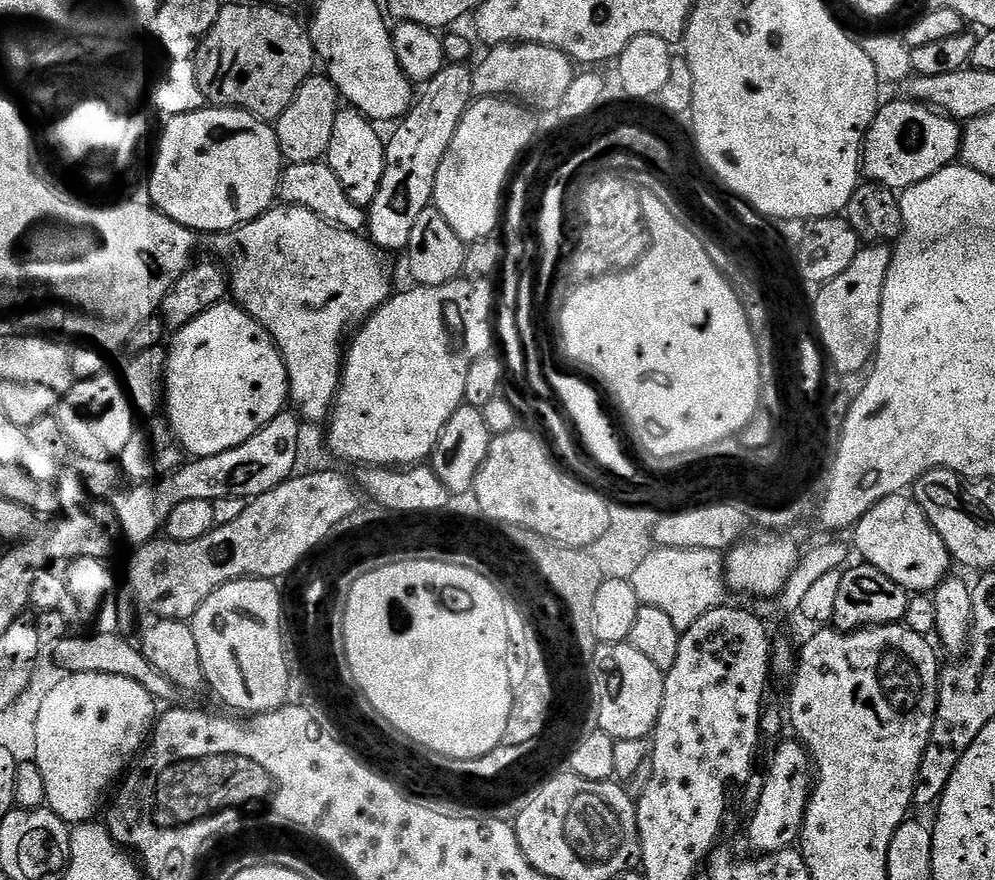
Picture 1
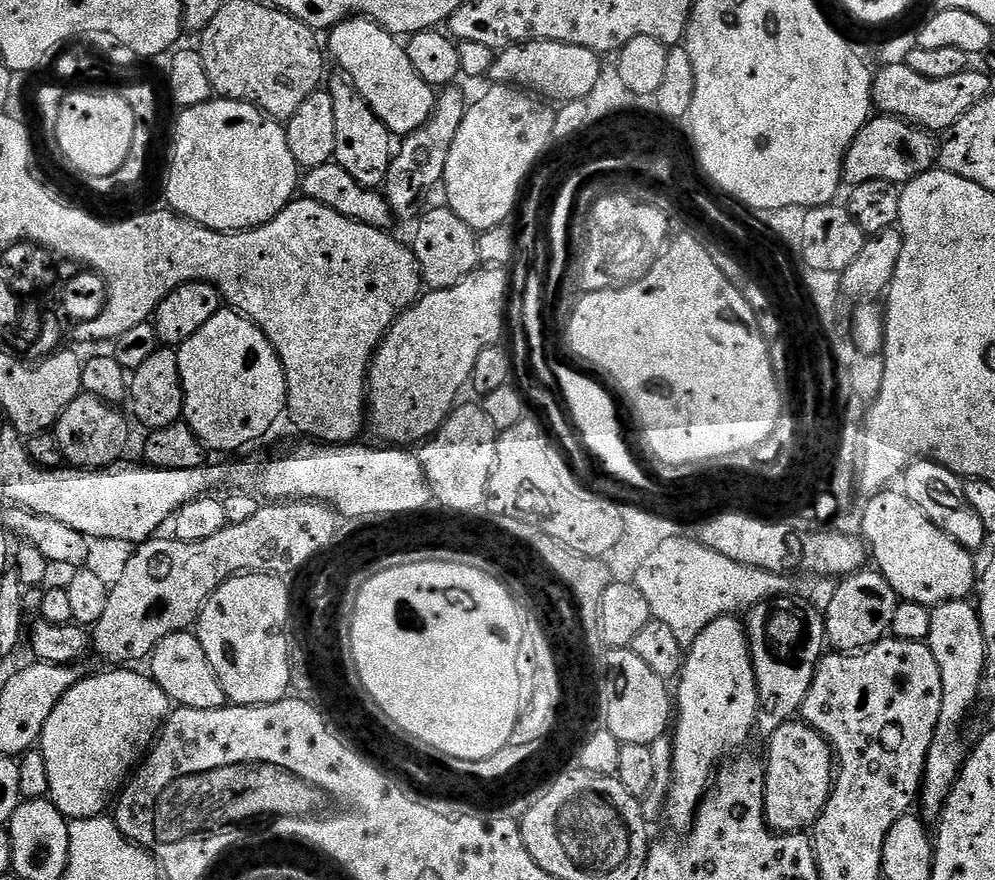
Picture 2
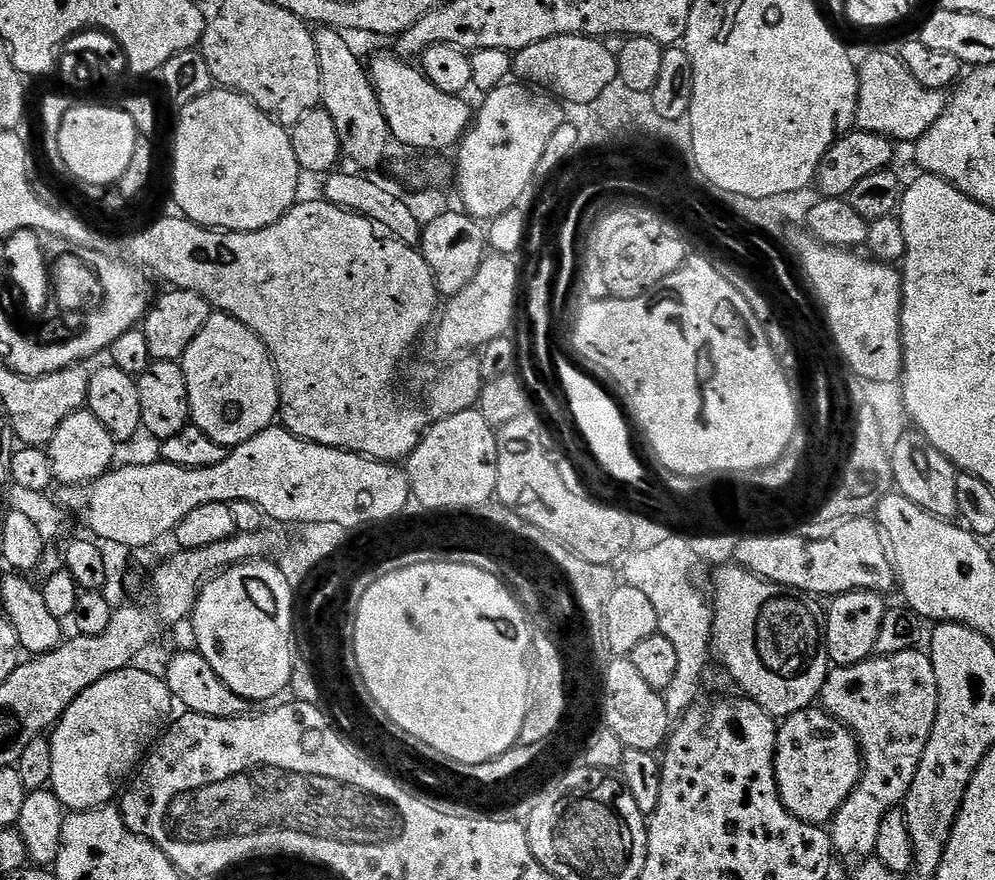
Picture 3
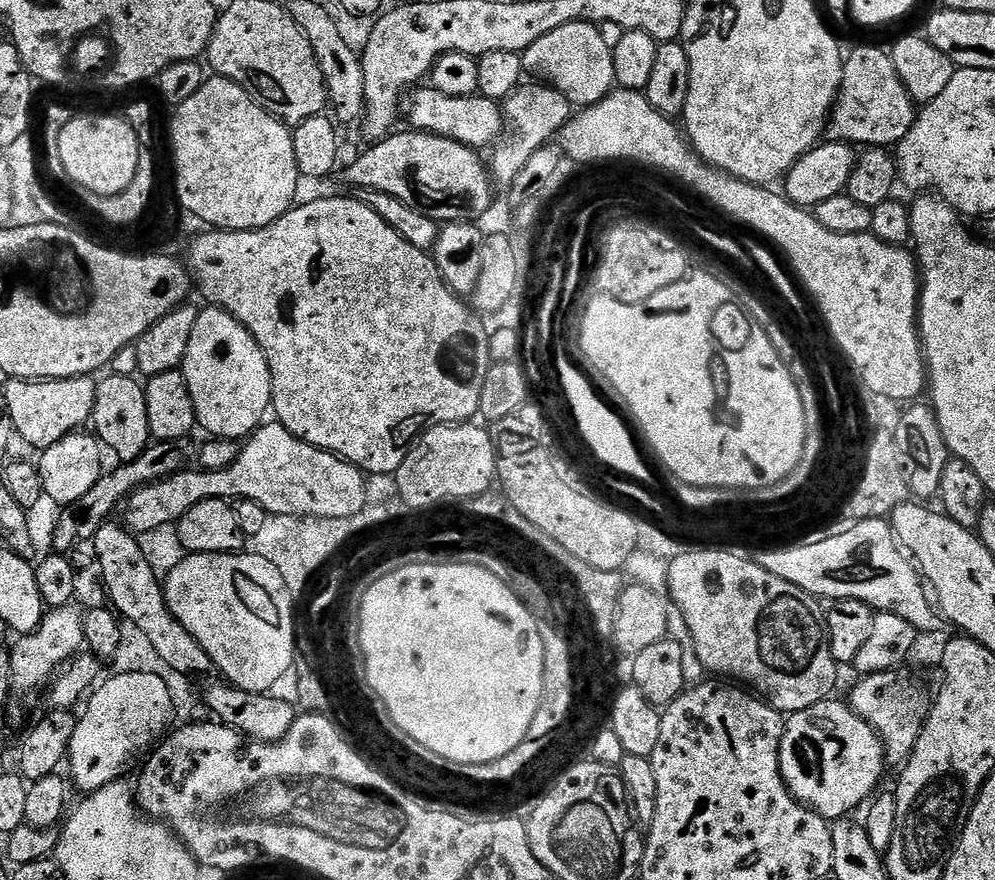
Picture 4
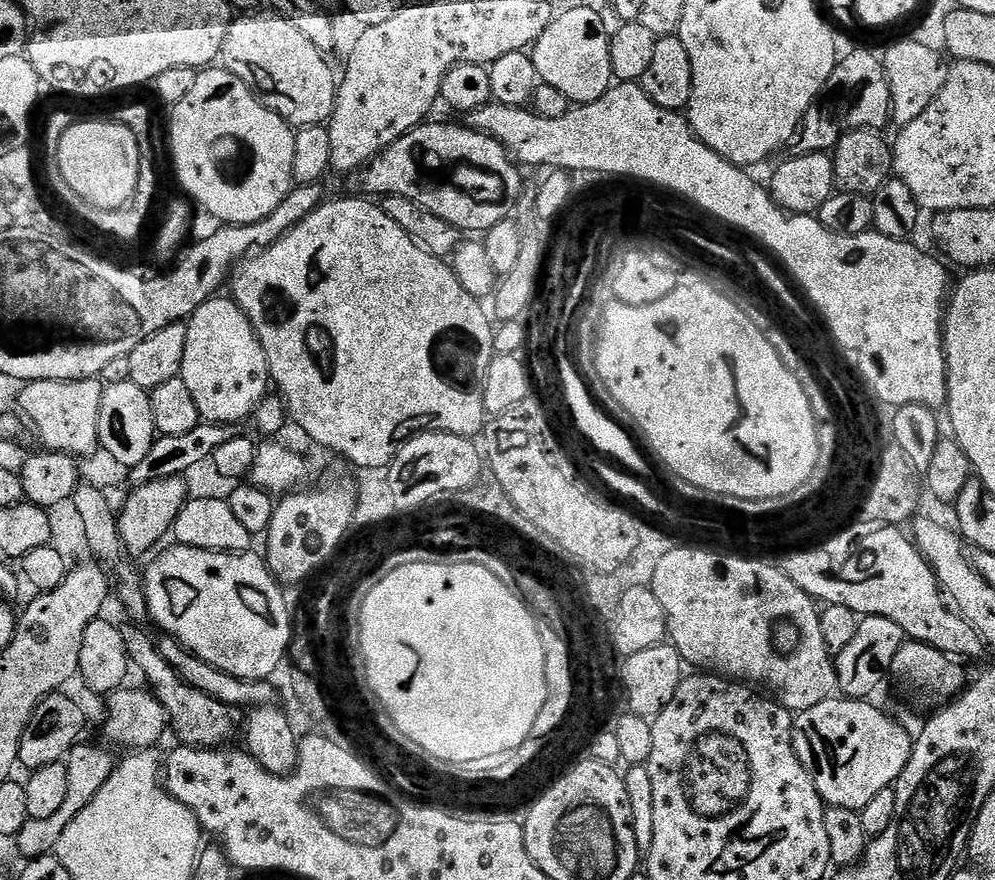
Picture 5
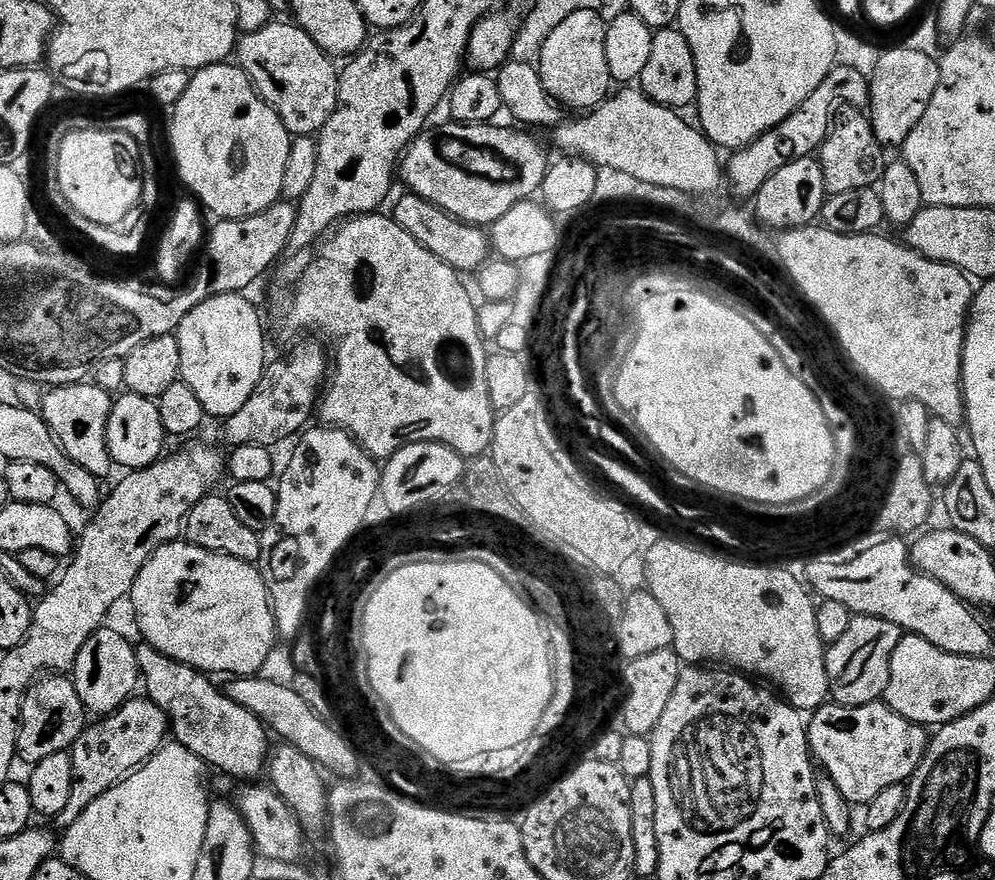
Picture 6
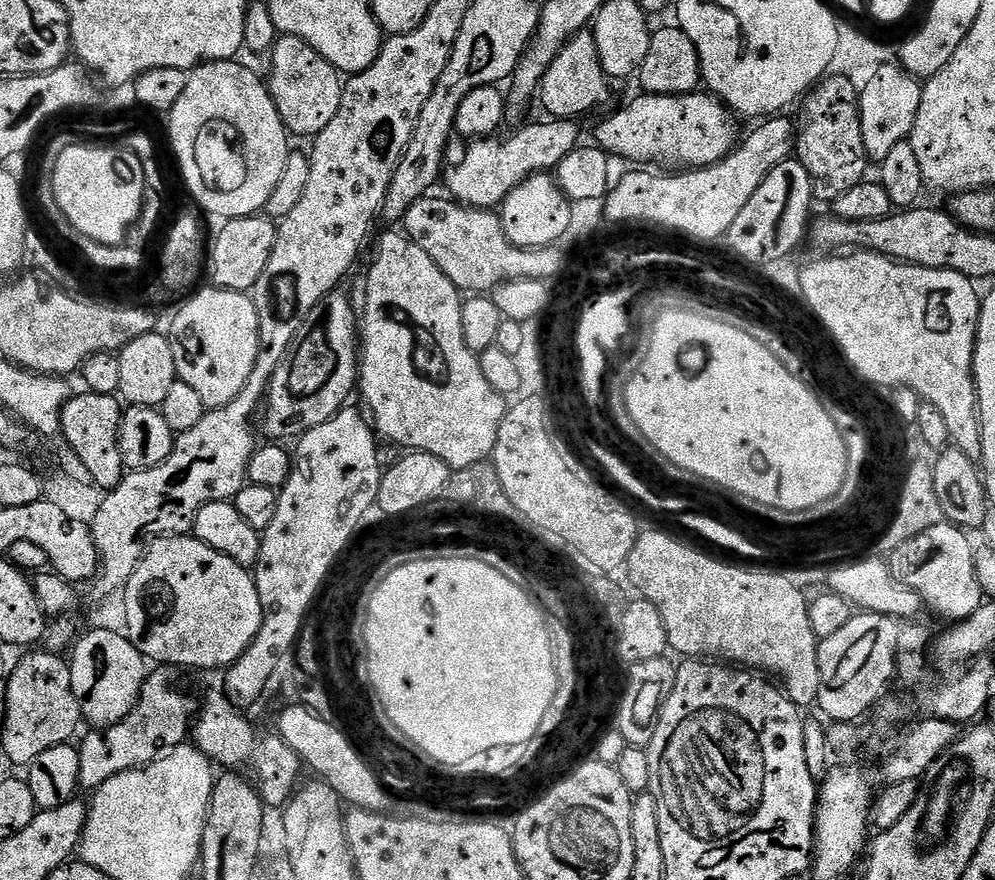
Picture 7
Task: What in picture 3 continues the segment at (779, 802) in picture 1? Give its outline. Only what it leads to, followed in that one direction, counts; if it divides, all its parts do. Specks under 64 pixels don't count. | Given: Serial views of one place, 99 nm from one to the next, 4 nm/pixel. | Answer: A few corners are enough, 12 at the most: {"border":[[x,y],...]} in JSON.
{"border":[[819,707],[776,734],[794,818],[827,825],[858,786],[856,736]]}

